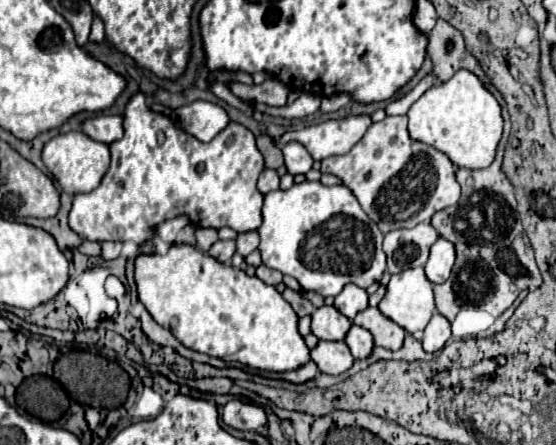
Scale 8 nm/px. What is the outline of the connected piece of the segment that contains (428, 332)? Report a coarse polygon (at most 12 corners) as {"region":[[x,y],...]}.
{"region":[[433,313],[425,327],[423,349],[437,353],[451,339],[451,325]]}

